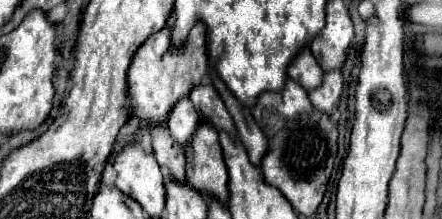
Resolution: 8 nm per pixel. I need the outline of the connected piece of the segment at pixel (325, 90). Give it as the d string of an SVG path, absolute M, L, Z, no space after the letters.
M340 69L326 71L324 81L320 87L310 89L310 101L318 111L332 113L332 109L338 105L340 95L342 95L342 73Z

